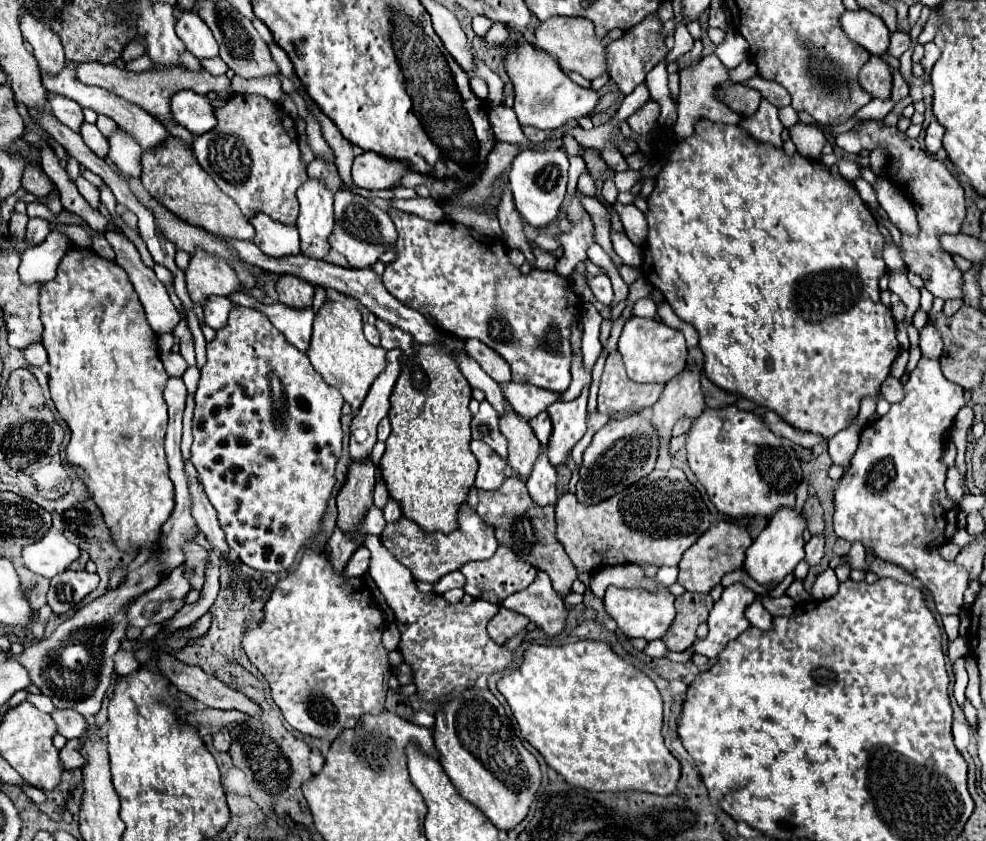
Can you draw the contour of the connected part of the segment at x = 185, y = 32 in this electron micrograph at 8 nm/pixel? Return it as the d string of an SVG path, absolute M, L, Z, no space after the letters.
M194 11L182 13L182 17L176 21L176 33L184 41L186 49L198 59L210 59L218 55L216 39L212 37L208 25Z

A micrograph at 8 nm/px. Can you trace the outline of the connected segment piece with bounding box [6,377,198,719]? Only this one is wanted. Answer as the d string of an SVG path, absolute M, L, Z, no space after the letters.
M180 377L168 379L164 389L164 399L168 403L168 415L170 415L168 433L166 433L166 461L168 461L168 475L176 487L176 507L170 519L162 527L162 539L160 539L162 549L156 551L152 559L146 561L146 565L130 571L116 589L108 589L106 595L94 599L90 605L76 611L72 619L58 625L58 629L48 639L42 639L26 647L24 653L18 657L12 657L12 653L6 653L10 659L16 659L30 671L32 683L38 685L40 691L52 699L54 707L74 709L82 713L86 719L92 719L100 711L100 703L106 695L106 689L112 683L114 655L120 649L120 643L126 637L126 629L128 629L128 619L126 619L128 603L140 597L142 593L154 589L164 575L168 575L174 567L184 563L182 547L186 541L192 541L198 535L196 521L190 515L192 497L188 493L188 477L180 455L182 413L186 407L186 387Z

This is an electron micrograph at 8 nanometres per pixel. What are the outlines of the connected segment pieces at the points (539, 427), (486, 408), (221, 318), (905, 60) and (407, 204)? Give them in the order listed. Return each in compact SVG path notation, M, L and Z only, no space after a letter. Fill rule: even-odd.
M542 411L540 415L536 415L532 421L530 421L530 427L536 431L536 437L540 441L542 447L548 445L548 439L550 439L550 431L552 431L552 425L550 425L550 419L548 419L548 413Z
M482 401L480 411L472 417L472 439L480 439L480 441L488 443L498 455L506 457L508 455L508 441L500 433L498 421L500 421L500 417L492 409L492 405L488 401Z
M212 295L212 299L208 299L208 307L204 309L204 321L206 321L206 325L210 325L212 329L224 327L226 321L228 321L228 313L232 309L236 309L236 305L230 301L230 297Z
M911 46L900 58L900 68L899 71L903 76L904 80L909 84L909 79L913 75L912 72L912 54L914 47Z
M414 197L410 201L392 199L392 207L408 211L408 213L422 215L428 221L442 221L444 219L444 211L438 207L438 203L432 197Z

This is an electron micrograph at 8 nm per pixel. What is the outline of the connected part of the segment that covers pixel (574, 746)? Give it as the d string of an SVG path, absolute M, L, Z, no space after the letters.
M582 639L578 643L570 643L570 645L564 645L564 647L530 645L526 649L524 663L520 665L520 669L514 671L512 675L504 675L498 681L498 691L506 697L510 709L514 713L514 719L520 725L522 737L534 749L540 751L540 755L546 759L546 763L556 773L560 773L566 779L568 785L582 787L582 789L588 789L588 791L612 791L612 793L616 793L616 791L646 791L646 793L656 793L656 795L664 795L664 797L672 795L676 791L676 785L678 785L678 779L680 779L680 763L676 759L672 759L672 753L664 745L664 737L662 737L662 695L660 695L660 691L656 689L654 681L648 675L644 675L640 669L626 663L622 657L618 657L610 649L608 643Z

